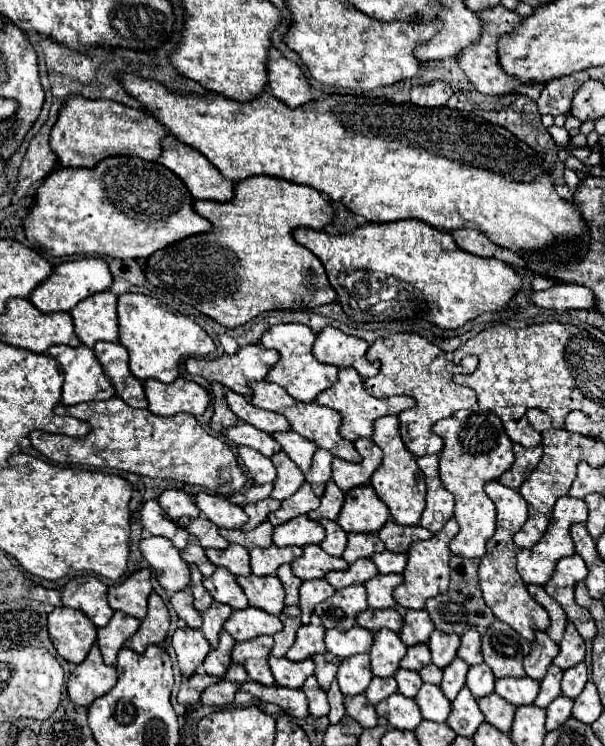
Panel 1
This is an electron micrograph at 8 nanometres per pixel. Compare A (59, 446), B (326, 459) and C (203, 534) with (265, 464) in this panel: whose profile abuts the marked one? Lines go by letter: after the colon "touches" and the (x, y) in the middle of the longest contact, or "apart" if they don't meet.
A: touches (243, 468)
B: apart
C: apart

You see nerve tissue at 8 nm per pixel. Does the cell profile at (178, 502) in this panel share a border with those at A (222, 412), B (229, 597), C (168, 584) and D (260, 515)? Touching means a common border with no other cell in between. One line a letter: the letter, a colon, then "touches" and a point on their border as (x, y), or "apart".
A: apart
B: apart
C: apart
D: apart

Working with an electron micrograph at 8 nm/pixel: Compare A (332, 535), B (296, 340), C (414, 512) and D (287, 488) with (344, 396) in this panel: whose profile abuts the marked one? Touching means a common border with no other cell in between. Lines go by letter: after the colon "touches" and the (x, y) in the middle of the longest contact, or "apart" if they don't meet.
A: apart
B: touches (329, 386)
C: touches (379, 418)
D: apart

